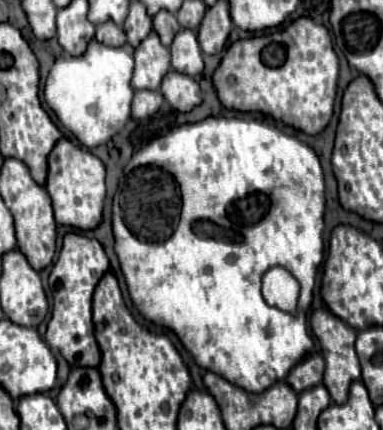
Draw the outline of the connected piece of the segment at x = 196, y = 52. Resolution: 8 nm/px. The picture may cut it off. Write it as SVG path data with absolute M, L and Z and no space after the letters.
M180 30L180 34L176 34L172 42L172 68L188 76L196 76L204 70L202 50L196 32Z

